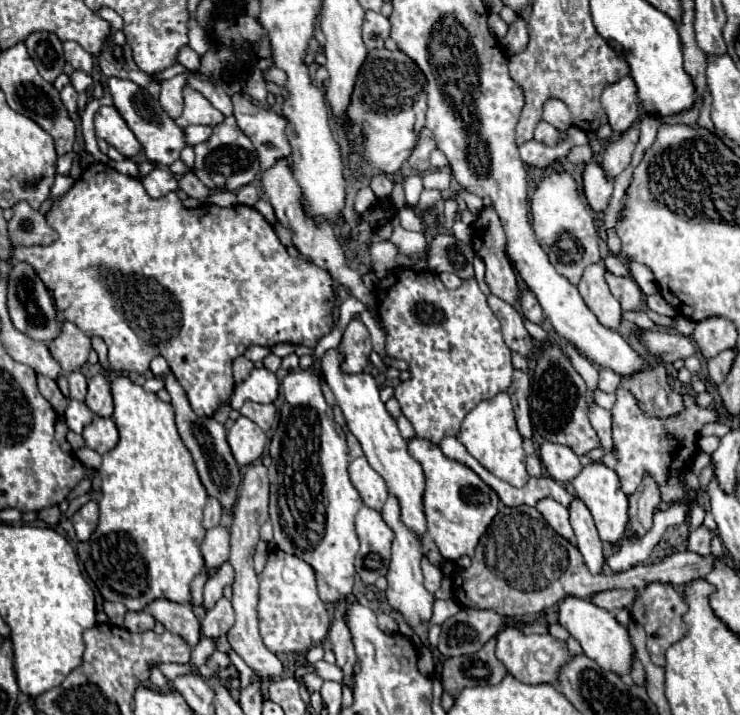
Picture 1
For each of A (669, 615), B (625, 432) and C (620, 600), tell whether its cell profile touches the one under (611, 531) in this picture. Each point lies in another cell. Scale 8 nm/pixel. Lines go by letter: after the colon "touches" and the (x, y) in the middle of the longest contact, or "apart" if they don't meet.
A: apart
B: touches (617, 476)
C: apart

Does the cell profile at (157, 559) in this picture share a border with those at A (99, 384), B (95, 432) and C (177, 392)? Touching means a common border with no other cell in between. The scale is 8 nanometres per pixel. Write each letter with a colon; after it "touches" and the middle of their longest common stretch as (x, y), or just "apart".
A: touches (112, 399)
B: touches (118, 433)
C: touches (188, 450)

